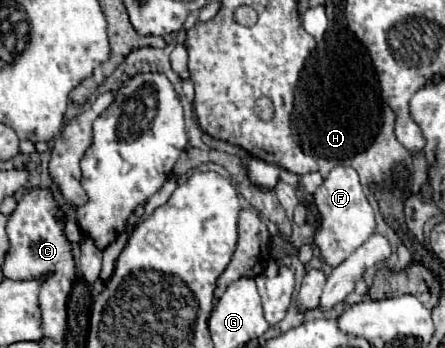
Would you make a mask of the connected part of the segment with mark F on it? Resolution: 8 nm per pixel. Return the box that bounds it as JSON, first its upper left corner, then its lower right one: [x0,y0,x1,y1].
[313,167,375,267]

